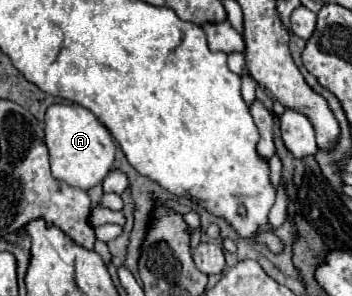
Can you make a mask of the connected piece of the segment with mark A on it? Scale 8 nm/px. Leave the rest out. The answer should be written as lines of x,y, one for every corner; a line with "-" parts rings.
53,104
45,116
45,144
51,156
51,172
73,188
89,190
103,182
115,160
115,142
109,130
79,104

